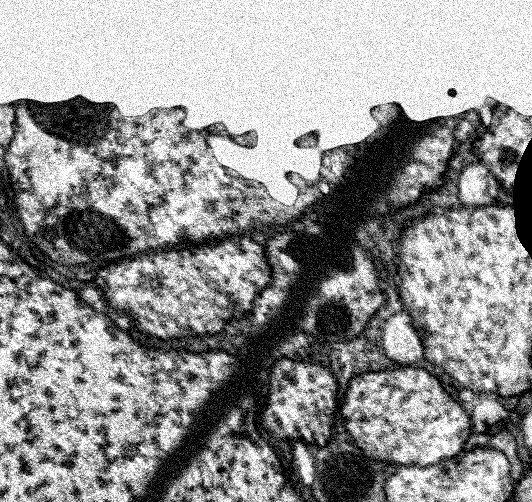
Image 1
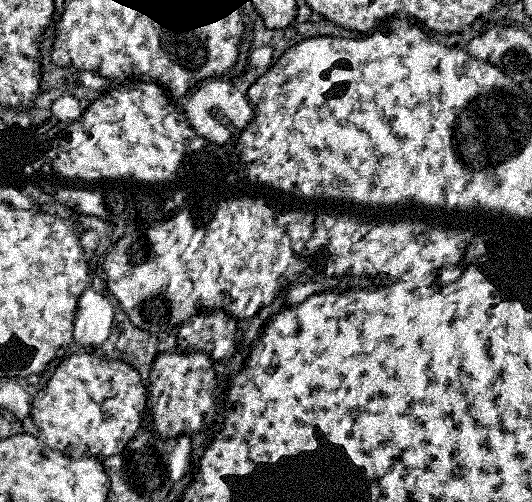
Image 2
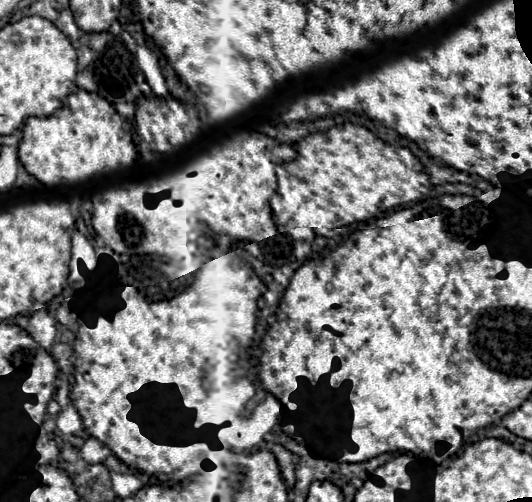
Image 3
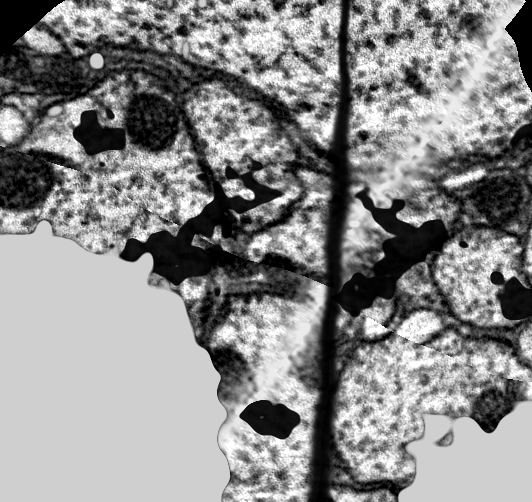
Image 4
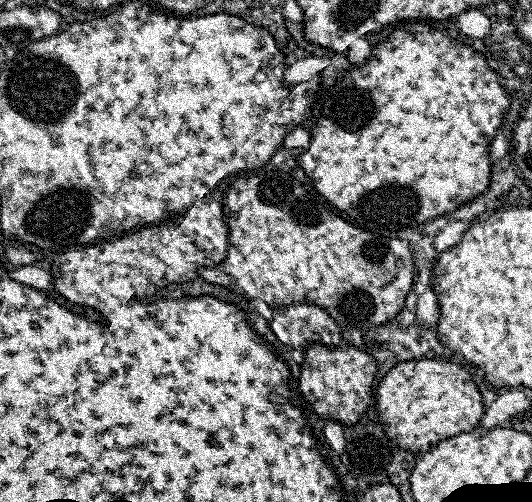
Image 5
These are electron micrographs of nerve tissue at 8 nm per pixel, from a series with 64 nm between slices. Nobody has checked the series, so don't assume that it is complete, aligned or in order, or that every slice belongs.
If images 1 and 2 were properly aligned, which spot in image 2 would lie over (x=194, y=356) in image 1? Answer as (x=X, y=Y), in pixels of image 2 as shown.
(x=345, y=300)

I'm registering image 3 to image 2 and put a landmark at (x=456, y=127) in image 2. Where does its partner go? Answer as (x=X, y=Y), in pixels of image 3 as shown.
(x=474, y=344)

